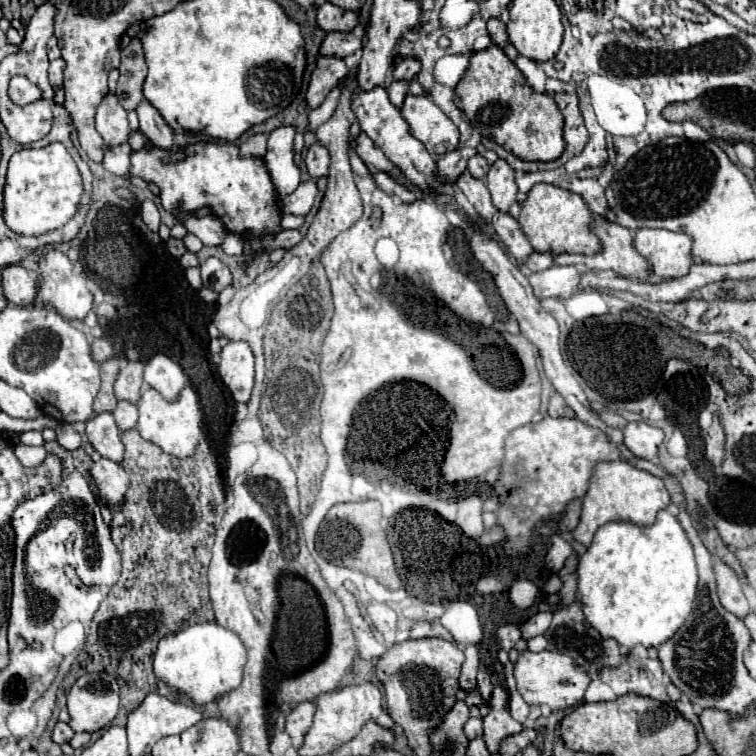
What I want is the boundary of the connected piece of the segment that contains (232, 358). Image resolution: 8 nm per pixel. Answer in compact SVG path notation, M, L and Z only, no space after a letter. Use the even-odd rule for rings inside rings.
M228 342L222 348L218 372L236 402L250 400L254 386L254 356L246 342Z

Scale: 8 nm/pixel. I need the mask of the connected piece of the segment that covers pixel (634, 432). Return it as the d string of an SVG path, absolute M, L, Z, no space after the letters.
M630 422L624 428L624 446L642 460L652 460L664 442L664 432L646 422Z

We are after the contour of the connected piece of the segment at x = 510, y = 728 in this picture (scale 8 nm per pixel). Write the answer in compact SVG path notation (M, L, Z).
M494 678L494 690L488 698L490 712L484 718L484 738L488 750L494 754L498 752L498 742L510 734L522 732L522 724L516 722L508 712L508 690Z

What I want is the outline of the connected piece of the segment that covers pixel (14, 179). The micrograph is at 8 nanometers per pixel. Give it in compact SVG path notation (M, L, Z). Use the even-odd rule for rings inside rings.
M60 142L44 148L22 148L8 164L4 186L4 220L16 234L38 236L62 228L74 214L82 194L82 178L76 162Z

